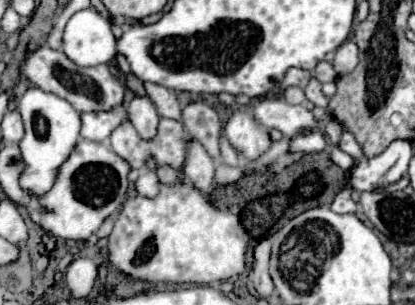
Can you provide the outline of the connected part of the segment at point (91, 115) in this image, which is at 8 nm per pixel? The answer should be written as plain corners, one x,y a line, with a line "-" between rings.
123,104
107,110
107,112
85,112
81,114
81,138
93,142
105,142
111,132
127,120
127,108

